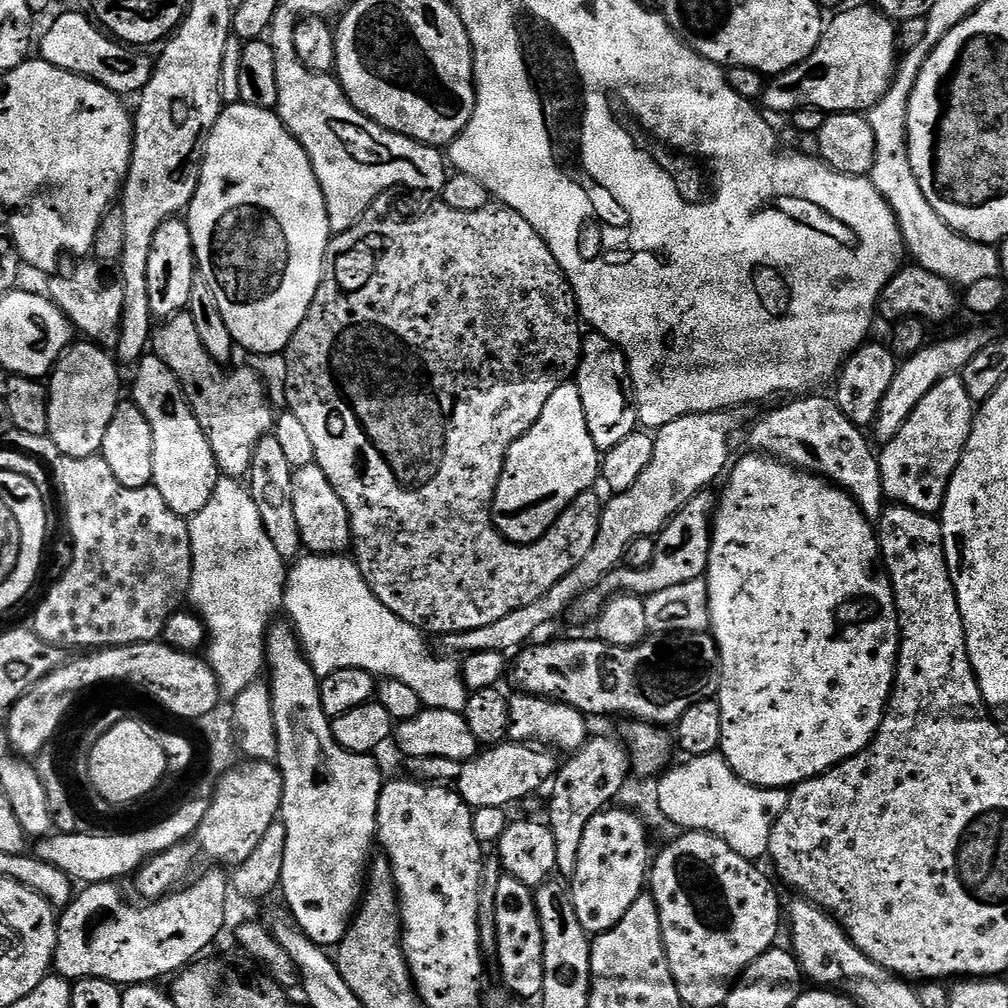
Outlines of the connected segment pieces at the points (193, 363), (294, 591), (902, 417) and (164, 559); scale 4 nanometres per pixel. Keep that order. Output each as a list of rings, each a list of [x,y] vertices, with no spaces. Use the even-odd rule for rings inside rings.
[[[187,314],[165,319],[161,324],[164,325],[153,331],[151,351],[162,358],[170,370],[174,370],[198,418],[198,426],[202,426],[210,442],[210,450],[214,450],[221,473],[237,478],[247,477],[252,471],[252,455],[258,442],[274,428],[274,407],[266,398],[264,381],[255,367],[233,367],[228,370],[233,372],[228,372],[214,358],[210,358],[206,346],[202,346],[202,338],[198,338],[194,318]]]
[[[304,554],[292,565],[284,582],[283,611],[286,616],[288,612],[287,619],[295,628],[304,656],[317,677],[347,668],[366,670],[377,678],[406,682],[425,709],[463,713],[470,693],[464,685],[461,665],[457,661],[455,664],[451,655],[435,656],[424,641],[425,633],[386,610],[370,590],[366,578],[362,578],[355,559],[344,554]]]
[[[972,328],[969,332],[960,332],[957,336],[950,336],[946,340],[930,342],[918,354],[914,354],[909,360],[903,361],[897,367],[894,374],[894,382],[890,382],[890,390],[886,390],[886,398],[882,400],[882,406],[878,408],[874,433],[880,439],[881,445],[886,445],[902,430],[902,426],[914,414],[914,406],[942,382],[942,378],[963,373],[964,367],[970,362],[970,358],[978,355],[978,350],[982,350],[994,339],[984,328]]]
[[[97,454],[90,458],[70,458],[60,456],[56,465],[51,465],[50,471],[55,487],[58,489],[58,496],[64,499],[64,516],[68,519],[68,532],[72,535],[72,561],[68,564],[68,569],[60,576],[60,581],[49,590],[44,596],[44,601],[36,608],[36,617],[30,623],[31,631],[42,638],[42,642],[53,644],[65,650],[80,648],[76,650],[99,650],[102,648],[121,648],[127,644],[150,644],[159,641],[164,635],[164,627],[171,616],[181,611],[182,605],[188,600],[188,591],[192,581],[192,547],[190,546],[190,530],[188,520],[183,516],[174,514],[170,506],[166,506],[166,498],[158,494],[154,486],[146,488],[131,488],[122,486],[118,478],[114,478],[114,473],[110,471],[110,466],[106,466],[104,457]]]

